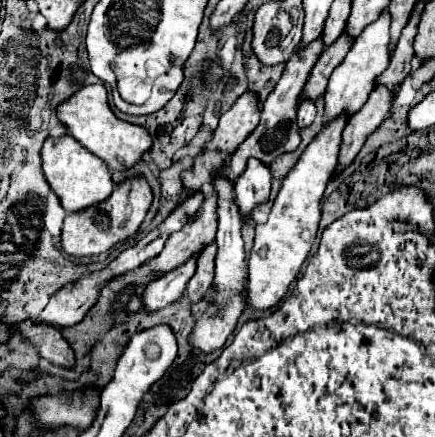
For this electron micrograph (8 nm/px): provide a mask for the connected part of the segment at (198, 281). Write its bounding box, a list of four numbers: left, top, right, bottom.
[186,242,218,302]

